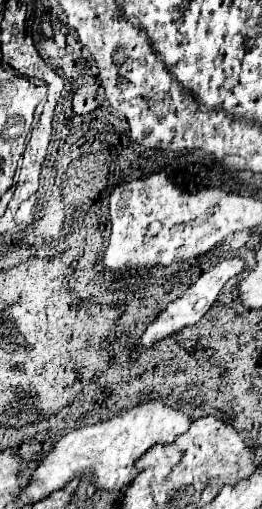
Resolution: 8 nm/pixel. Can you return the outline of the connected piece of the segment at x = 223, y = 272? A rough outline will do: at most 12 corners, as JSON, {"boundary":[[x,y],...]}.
{"boundary":[[242,259],[210,267],[148,325],[136,347],[150,347],[198,323]]}

